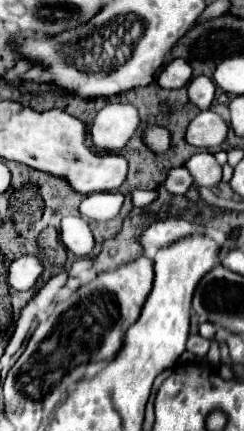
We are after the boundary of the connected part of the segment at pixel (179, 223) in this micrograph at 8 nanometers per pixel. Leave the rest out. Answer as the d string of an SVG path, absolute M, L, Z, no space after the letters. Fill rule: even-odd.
M168 218L168 220L158 220L152 222L140 236L140 246L144 252L154 252L162 246L168 246L170 242L176 242L178 238L184 238L188 234L204 232L200 226L194 226L188 220L182 218Z

